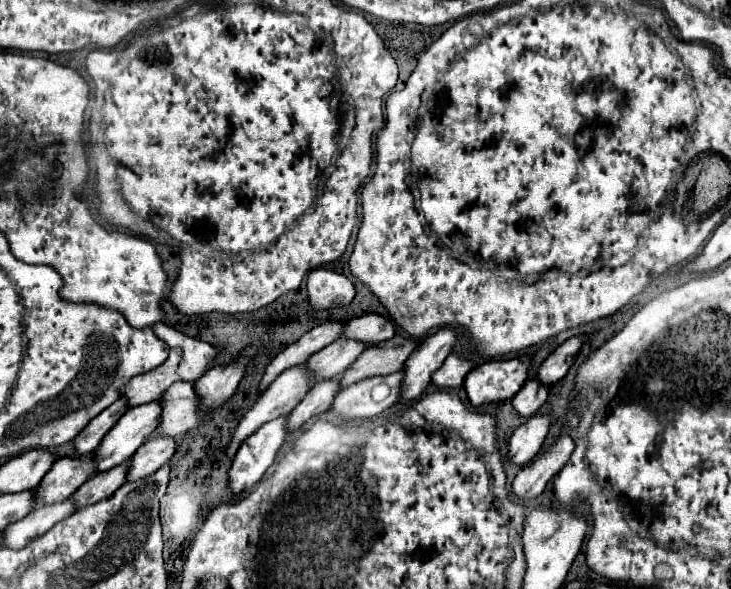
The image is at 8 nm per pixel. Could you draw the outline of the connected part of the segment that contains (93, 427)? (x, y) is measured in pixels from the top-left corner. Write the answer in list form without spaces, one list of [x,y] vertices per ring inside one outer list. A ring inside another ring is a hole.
[[[119,398],[115,404],[111,404],[111,408],[105,408],[99,416],[95,416],[95,420],[91,420],[91,424],[79,432],[79,436],[73,440],[75,450],[79,454],[91,454],[97,444],[103,440],[103,436],[117,424],[117,420],[127,412],[127,400]]]

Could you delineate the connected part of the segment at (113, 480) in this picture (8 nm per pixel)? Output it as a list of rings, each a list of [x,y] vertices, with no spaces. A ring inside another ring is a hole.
[[[129,462],[119,464],[107,472],[99,472],[91,476],[91,480],[87,480],[87,484],[83,484],[83,488],[79,488],[79,492],[73,498],[79,500],[81,508],[105,500],[127,480],[127,472],[129,472]]]

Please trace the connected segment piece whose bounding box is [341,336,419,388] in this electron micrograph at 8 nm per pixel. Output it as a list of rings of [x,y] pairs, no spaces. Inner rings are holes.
[[[393,336],[385,342],[371,346],[355,360],[355,364],[351,364],[351,368],[347,368],[347,372],[341,376],[341,386],[345,388],[369,376],[385,376],[385,374],[399,372],[417,346],[419,340],[405,338],[405,336]]]

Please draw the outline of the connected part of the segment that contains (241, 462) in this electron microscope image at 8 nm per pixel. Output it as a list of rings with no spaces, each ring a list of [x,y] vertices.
[[[287,414],[279,416],[275,420],[269,420],[243,440],[229,470],[229,488],[233,494],[241,494],[253,488],[265,474],[265,470],[273,464],[289,432],[287,424]]]

